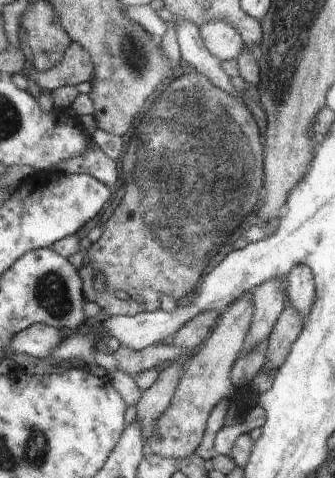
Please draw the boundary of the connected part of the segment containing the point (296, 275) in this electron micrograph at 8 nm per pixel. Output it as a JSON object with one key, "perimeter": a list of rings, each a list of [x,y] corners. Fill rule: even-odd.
{"perimeter":[[[295,265],[285,280],[288,305],[299,311],[301,321],[305,323],[316,297],[316,282],[313,279],[312,269],[309,269],[308,265]]]}

